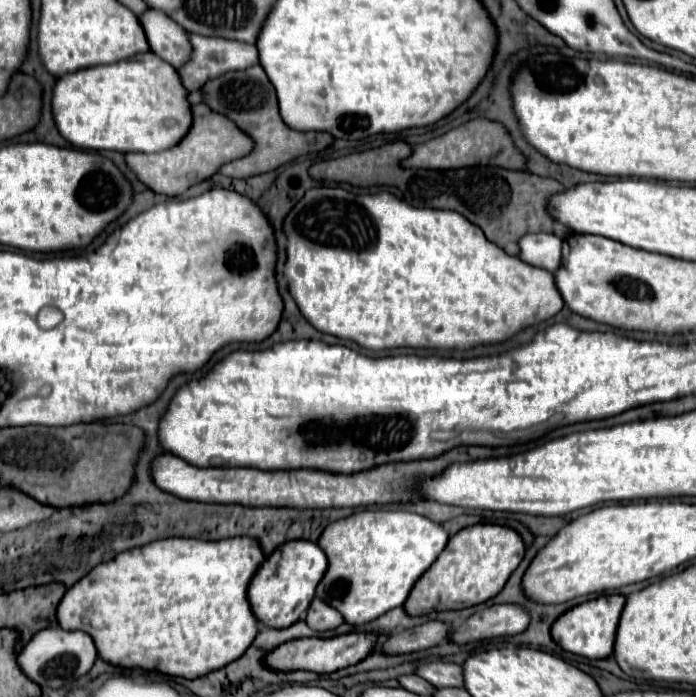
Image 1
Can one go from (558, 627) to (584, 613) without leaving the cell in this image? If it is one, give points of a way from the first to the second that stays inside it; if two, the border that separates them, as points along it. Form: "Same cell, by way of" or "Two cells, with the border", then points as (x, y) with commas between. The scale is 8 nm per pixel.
Same cell, by way of (560, 625)

